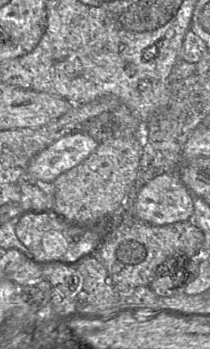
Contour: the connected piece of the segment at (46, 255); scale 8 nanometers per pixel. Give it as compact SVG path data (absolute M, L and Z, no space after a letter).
M53 211L23 212L16 225L18 239L28 248L30 260L41 266L54 263L74 263L79 258L94 253L105 236L116 225L115 220L107 220L92 226L81 226L70 223Z

